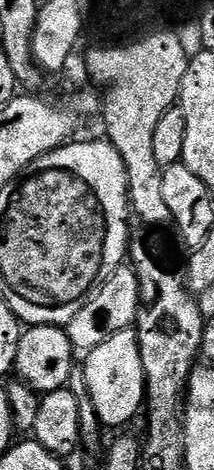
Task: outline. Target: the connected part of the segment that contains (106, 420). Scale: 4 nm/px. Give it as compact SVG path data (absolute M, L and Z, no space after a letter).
M135 330L114 333L98 349L83 356L82 366L86 373L86 385L90 389L90 401L94 401L96 416L105 428L124 427L136 414L141 414L146 403L144 394L144 370L142 353Z

